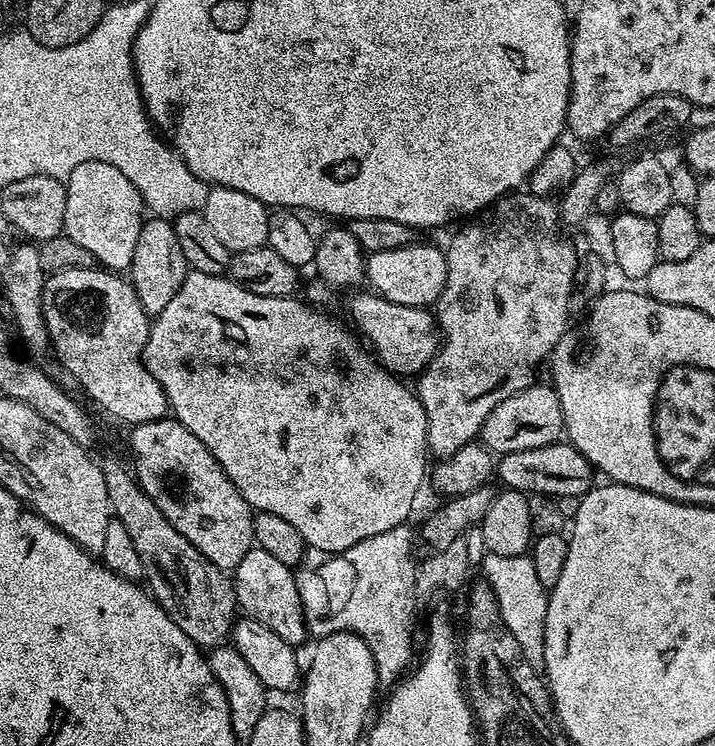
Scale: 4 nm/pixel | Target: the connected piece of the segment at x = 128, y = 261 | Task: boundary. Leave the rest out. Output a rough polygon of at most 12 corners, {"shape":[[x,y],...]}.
{"shape":[[110,162],[67,176],[63,235],[127,270],[146,219]]}

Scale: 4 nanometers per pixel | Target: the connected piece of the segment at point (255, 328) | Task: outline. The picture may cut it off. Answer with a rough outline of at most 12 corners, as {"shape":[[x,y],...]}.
{"shape":[[189,271],[144,369],[257,513],[405,523],[426,410],[341,320]]}

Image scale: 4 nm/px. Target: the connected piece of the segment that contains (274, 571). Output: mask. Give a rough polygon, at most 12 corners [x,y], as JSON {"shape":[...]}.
{"shape":[[254,546],[232,579],[237,607],[292,647],[308,638],[299,581]]}

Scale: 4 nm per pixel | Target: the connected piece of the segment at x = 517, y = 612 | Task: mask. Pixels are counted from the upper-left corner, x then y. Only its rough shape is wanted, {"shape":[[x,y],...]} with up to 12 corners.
{"shape":[[485,555],[502,622],[544,663],[549,589],[531,555]]}

